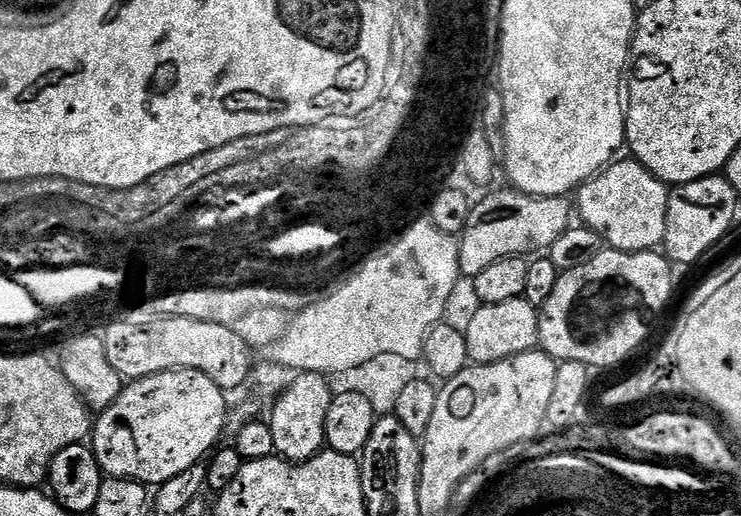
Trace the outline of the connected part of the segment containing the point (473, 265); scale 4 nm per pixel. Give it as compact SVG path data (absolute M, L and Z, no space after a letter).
M507 190L508 192L489 191L485 200L480 200L471 205L471 212L463 232L458 236L460 249L458 250L458 262L460 274L464 278L474 278L486 270L494 262L502 258L535 257L537 254L547 253L549 248L566 234L568 228L574 224L574 204L568 196L531 196L525 192Z

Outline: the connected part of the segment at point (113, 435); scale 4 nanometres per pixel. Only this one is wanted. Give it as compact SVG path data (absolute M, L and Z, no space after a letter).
M189 368L166 370L125 383L115 402L95 417L90 433L90 447L98 458L100 471L105 477L137 480L145 486L159 486L168 479L178 477L190 466L203 461L221 443L224 424L226 428L230 420L230 403L224 396L227 396L225 389L210 382L206 374Z

